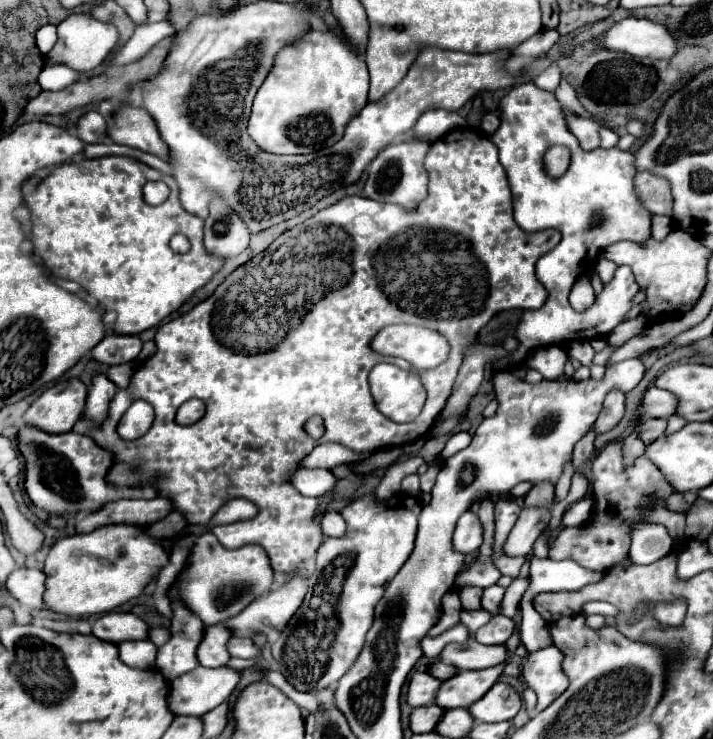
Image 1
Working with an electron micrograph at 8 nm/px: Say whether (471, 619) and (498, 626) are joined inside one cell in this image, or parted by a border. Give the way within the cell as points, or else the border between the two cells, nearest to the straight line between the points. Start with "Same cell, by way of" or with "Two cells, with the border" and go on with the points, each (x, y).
Two cells, with the border (474, 639), (477, 629), (480, 629), (481, 627), (483, 627), (483, 625), (486, 625), (494, 616)

